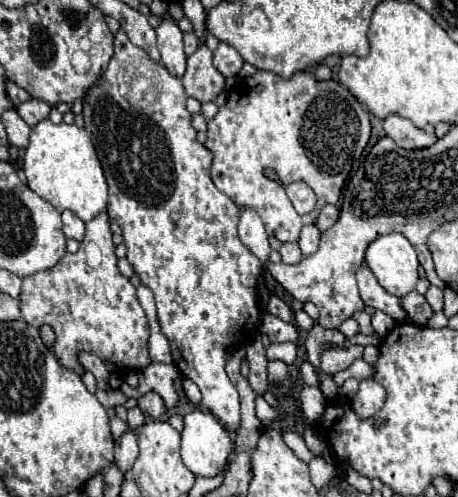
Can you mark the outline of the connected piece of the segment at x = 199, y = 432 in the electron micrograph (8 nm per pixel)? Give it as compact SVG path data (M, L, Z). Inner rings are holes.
M194 410L190 414L184 416L184 430L182 430L182 460L186 464L186 468L194 474L194 476L202 476L202 478L214 478L222 472L226 472L226 464L228 464L228 456L234 452L234 442L228 434L228 430L212 416L212 414L204 414L200 410Z

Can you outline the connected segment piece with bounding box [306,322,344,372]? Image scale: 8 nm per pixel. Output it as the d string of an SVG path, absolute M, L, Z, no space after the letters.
M318 322L314 324L314 328L308 332L306 336L306 354L308 354L308 362L316 368L318 372L318 358L320 354L328 348L328 346L342 346L344 344L344 336L340 334L340 330L326 330L322 328Z

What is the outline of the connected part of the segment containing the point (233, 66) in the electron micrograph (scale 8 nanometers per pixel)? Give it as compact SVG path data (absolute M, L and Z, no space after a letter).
M220 42L218 48L214 50L214 66L220 70L222 76L226 76L226 78L236 76L240 72L242 64L244 64L244 60L240 58L238 50L232 48L230 44Z

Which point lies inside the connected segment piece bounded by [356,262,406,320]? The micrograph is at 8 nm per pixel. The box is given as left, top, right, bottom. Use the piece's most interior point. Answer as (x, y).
(372, 293)

